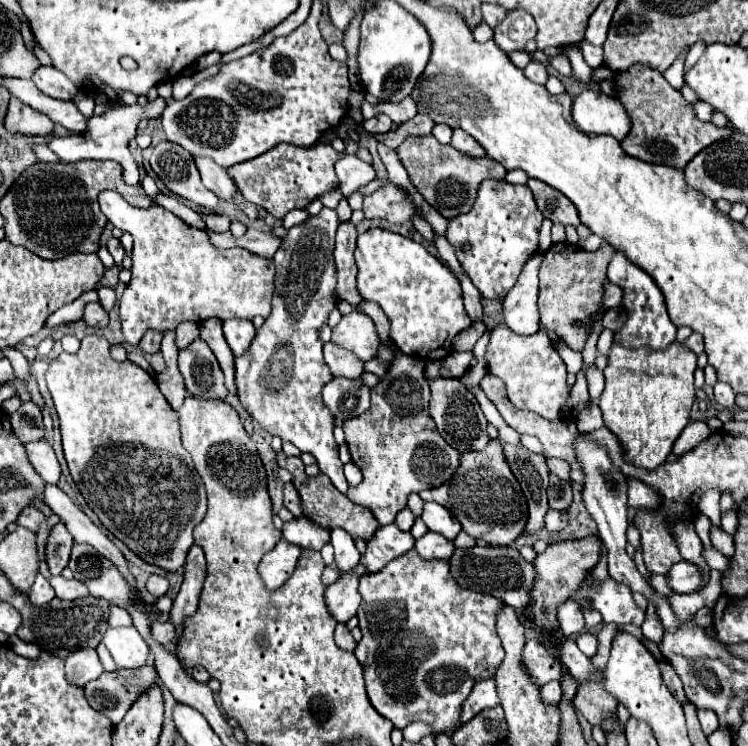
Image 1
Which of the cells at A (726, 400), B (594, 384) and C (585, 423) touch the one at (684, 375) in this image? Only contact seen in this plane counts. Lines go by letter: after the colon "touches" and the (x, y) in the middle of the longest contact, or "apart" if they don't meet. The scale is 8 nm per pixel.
A: apart
B: touches (604, 386)
C: touches (601, 413)

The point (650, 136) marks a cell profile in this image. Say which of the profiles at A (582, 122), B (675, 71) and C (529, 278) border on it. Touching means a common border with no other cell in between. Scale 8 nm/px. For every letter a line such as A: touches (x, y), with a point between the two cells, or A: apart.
A: touches (628, 116)
B: touches (669, 82)
C: apart

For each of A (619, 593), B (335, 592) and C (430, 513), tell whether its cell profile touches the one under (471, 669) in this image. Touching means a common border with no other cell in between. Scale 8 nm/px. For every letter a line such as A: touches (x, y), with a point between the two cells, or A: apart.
A: apart
B: touches (360, 594)
C: apart

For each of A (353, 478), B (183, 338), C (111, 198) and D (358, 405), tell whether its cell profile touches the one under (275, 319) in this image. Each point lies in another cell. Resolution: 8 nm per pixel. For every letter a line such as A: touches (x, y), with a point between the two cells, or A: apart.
A: touches (345, 476)
B: apart
C: touches (274, 288)
D: touches (322, 399)

